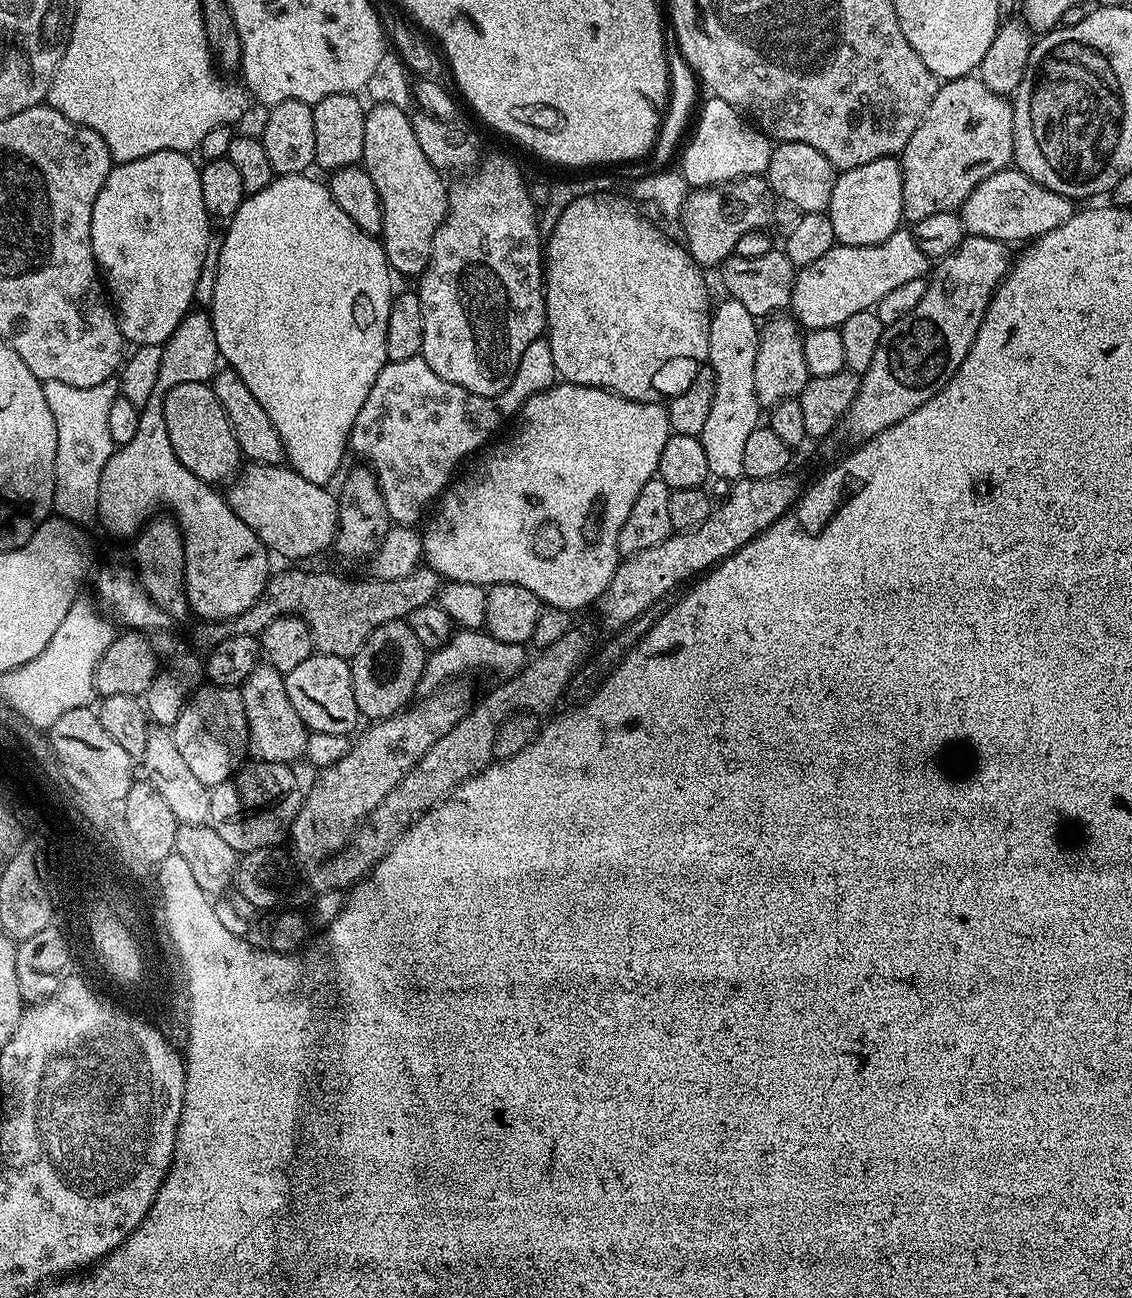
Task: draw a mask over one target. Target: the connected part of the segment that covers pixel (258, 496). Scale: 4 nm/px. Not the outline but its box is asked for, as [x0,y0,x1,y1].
[226,463,338,560]

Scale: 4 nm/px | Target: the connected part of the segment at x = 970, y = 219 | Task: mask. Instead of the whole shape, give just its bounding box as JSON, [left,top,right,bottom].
[958,166,1074,242]

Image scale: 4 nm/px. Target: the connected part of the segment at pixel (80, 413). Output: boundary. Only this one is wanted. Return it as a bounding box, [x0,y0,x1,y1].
[43,379,120,521]

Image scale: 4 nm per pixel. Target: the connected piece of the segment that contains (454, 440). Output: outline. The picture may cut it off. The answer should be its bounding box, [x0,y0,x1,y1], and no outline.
[351,338,557,526]

